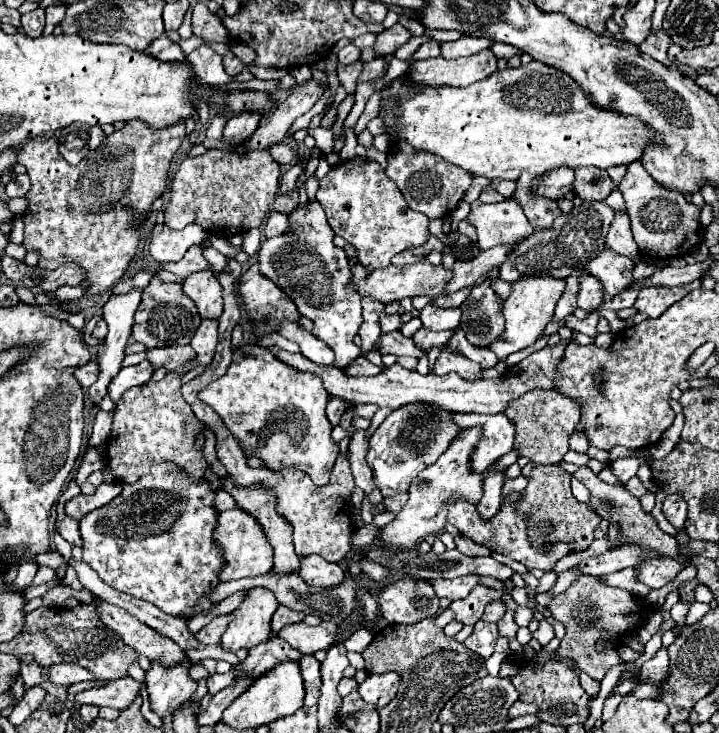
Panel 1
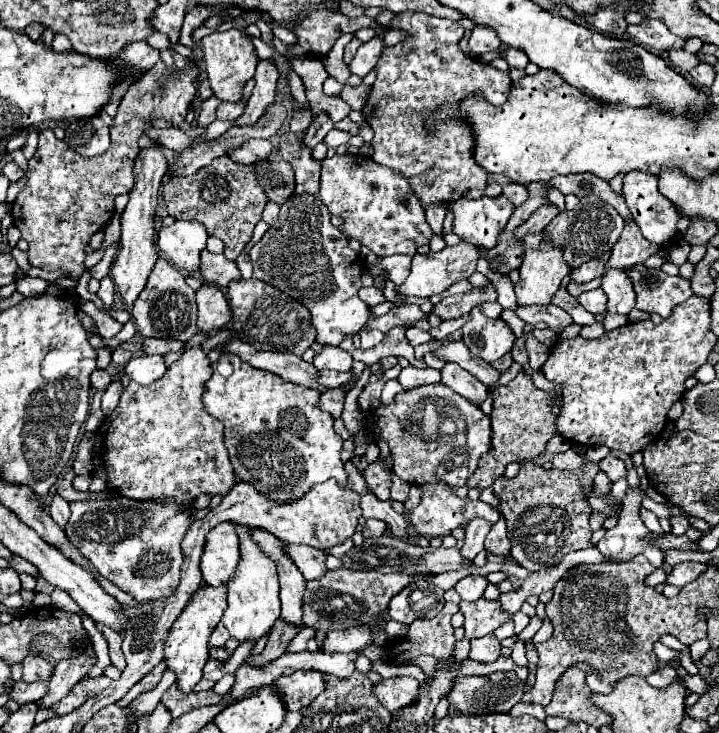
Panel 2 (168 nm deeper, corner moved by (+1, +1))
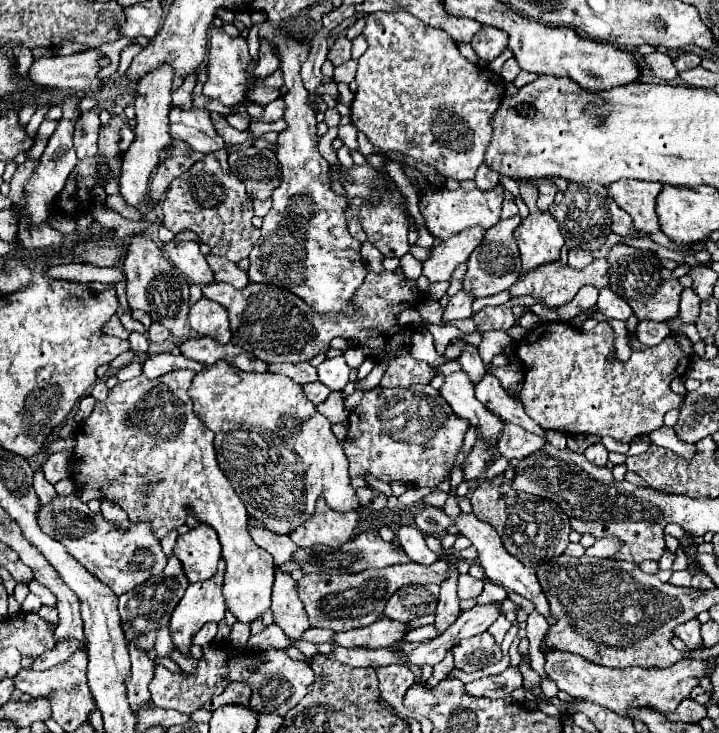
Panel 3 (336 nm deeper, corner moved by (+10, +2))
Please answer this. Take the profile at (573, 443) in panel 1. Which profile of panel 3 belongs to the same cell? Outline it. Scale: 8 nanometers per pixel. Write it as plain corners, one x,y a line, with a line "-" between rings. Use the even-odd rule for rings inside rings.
507,425
501,433
497,451
505,459
525,459
535,451
541,451
545,445
547,441
541,441
541,435
529,433
519,425

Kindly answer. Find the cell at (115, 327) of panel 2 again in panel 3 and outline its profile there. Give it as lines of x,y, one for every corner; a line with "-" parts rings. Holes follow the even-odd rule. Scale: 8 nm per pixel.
113,315
113,317
101,327
101,331
103,331
105,335
119,337
119,339
127,339
127,337
129,337
129,331
119,323
119,317
117,317
117,315

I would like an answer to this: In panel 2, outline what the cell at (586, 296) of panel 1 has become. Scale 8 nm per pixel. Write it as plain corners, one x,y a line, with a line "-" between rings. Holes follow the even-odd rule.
602,254
602,258
592,258
590,262
584,262
580,268
572,270
572,280
578,284
584,284
584,282
590,282
592,278
600,276
604,272
604,264
608,258
610,258
610,254

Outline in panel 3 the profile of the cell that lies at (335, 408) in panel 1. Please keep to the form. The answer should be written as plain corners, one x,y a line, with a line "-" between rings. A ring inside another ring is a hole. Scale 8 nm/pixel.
319,381
305,385
305,387
303,387
303,391
305,391
305,395
309,397
309,401
313,401
315,405
323,403
323,401
327,399
327,395
329,395
329,389
325,389
325,385
323,385
323,383
319,383

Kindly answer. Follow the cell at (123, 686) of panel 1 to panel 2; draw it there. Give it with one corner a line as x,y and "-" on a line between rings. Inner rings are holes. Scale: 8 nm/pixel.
86,676
86,678
82,678
78,684
74,684
74,688
60,702
50,706
52,716
64,716
64,714
74,712
74,708
82,706
88,698
102,692
108,684
110,684
110,678
106,678
106,676
98,676
98,678

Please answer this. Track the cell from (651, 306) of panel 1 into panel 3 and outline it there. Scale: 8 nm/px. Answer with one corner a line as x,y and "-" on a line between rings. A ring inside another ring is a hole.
617,243
609,253
609,285
611,289
625,299
637,319
667,321
679,313
679,293
683,287
665,267
651,267
651,251
631,247
627,243

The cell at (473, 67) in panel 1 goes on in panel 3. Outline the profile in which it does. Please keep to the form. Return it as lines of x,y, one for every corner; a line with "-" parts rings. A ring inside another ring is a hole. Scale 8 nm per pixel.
377,11
373,15
367,15
367,25
365,25
365,31
363,35
367,37
367,51
359,57
359,67
357,67
357,77
355,81
359,83
357,87
357,93
355,93
355,99
351,103
351,121
357,129
361,129
367,139
371,141
371,145
375,145
377,151
381,153
389,153
389,151
395,151
395,153
401,153
401,155
407,155
415,161
421,161
429,167
433,167
439,175
443,175
445,179
455,179
455,181
473,181
475,173
477,173
477,167
483,163
483,153
485,153
485,145
489,145
489,117
493,117
497,105
501,103
503,99
503,93
505,93
505,85
503,85
503,79
493,73
491,69
487,67
479,67
475,63
469,63
457,49
453,37
449,33
445,33
443,29
437,29
437,27
431,27
431,25
425,25
421,19
405,13
405,11
393,11
393,13
385,13
385,11
-
439,113
449,113
451,117
447,117
445,121
439,119

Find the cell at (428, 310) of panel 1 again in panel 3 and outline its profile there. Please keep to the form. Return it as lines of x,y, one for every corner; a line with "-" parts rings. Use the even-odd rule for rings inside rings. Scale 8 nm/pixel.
509,217
509,219
501,219
497,225
493,225
493,229
489,229
483,237
483,241
477,245
477,249
471,253
469,261
467,261
467,275
463,279
463,291
473,295
473,297
489,297
495,295
499,291
509,289
521,275
521,261
519,261
519,249
513,237
513,231
517,229
517,225
521,223
521,217

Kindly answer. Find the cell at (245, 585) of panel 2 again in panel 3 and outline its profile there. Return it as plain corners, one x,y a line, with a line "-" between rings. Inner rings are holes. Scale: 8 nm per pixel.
177,369
177,371
171,371
171,373
167,373
163,377
157,377
157,379
147,379
147,377
139,375
135,379
117,383
113,389
109,389
109,395
107,395
105,401
95,403
95,409
89,415
89,419
83,425
77,427
77,431
75,431
77,445
75,445
75,451
73,451
73,467
69,467
69,469
71,469
71,477
77,481
77,493
79,493
81,501
87,503
89,499
111,499
111,501
115,501
115,503
121,505
121,509
129,515
131,521
151,521
157,537
163,537
171,529
181,527
185,523
185,509
191,507
193,513
195,513
195,517
201,523
209,523
217,531
217,535
219,535
219,541
221,541
221,547
223,547
223,561
227,565
225,579
223,579
223,597
225,597
227,609
235,615
235,619
239,623
253,623
255,619
261,619
261,615
271,607
271,587
273,587
273,569
275,569
275,565
273,565
273,557
269,553
265,553
265,549
257,547
255,541
249,537
245,505
241,503
241,499
237,497
237,493
229,485
229,479
223,477
223,473
221,473
221,469
217,465
217,457
215,457
215,449
213,449
213,433
205,427
205,423
201,421
201,417
193,411
193,401
189,397
189,387
191,387
193,377
195,377
195,373
191,369

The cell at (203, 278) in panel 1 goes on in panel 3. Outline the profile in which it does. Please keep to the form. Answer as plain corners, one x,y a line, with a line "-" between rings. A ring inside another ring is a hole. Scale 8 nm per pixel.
201,297
197,303
191,305
189,323
197,335
213,337
219,343
229,343
229,339
231,339
225,307
217,305
215,301
211,301
207,297

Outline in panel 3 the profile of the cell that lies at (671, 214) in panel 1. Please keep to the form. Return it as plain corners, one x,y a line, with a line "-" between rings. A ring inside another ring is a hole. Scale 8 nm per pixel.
619,179
611,183
609,195
615,203
627,211
633,219
635,229
643,233
659,233
659,217
655,213
655,197
661,191
661,183
645,183
637,179

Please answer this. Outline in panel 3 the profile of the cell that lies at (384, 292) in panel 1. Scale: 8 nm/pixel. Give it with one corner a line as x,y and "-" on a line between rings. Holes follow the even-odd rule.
465,229
465,233
457,233
457,237
441,241
437,247
433,247
429,259
421,261
423,275
429,279
429,283
449,281
457,265
467,263
483,235
485,233
481,233
481,229

